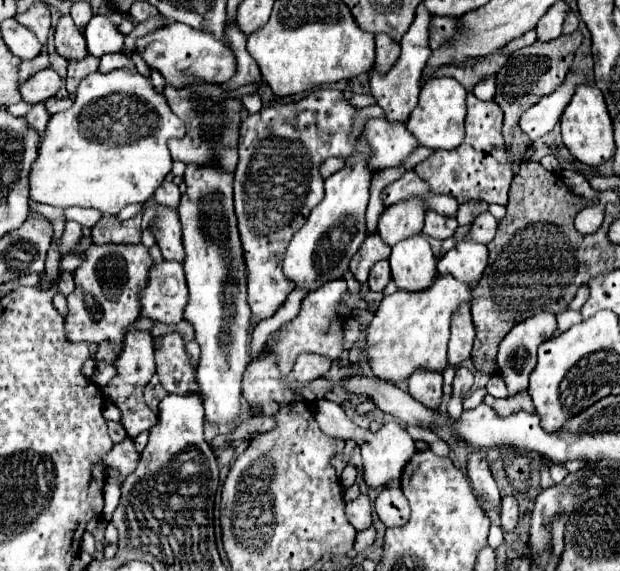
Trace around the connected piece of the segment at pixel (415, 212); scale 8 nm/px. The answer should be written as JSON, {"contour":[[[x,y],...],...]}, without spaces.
{"contour":[[[411,196],[407,200],[401,200],[393,206],[387,206],[379,218],[377,232],[383,236],[383,240],[393,246],[397,240],[409,238],[423,230],[423,218],[425,218],[427,202],[419,196]]]}

